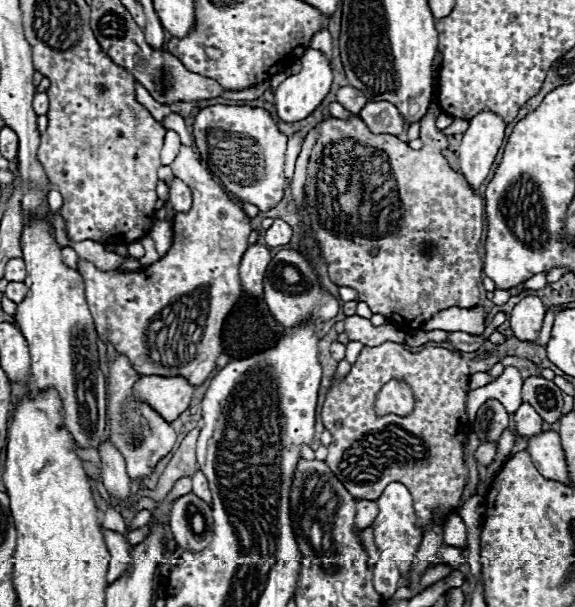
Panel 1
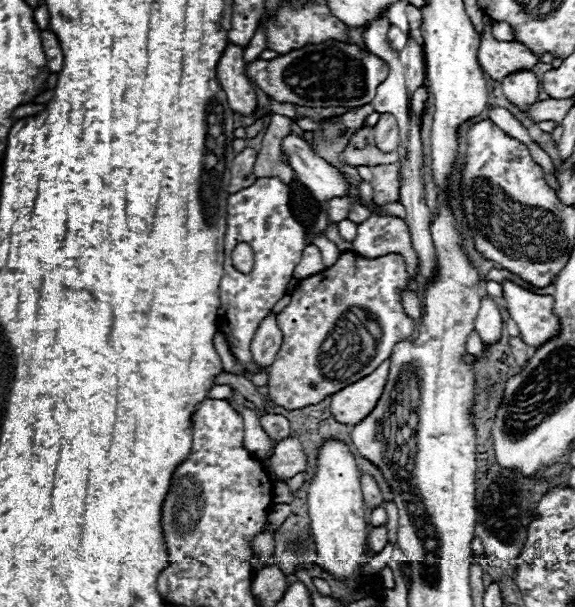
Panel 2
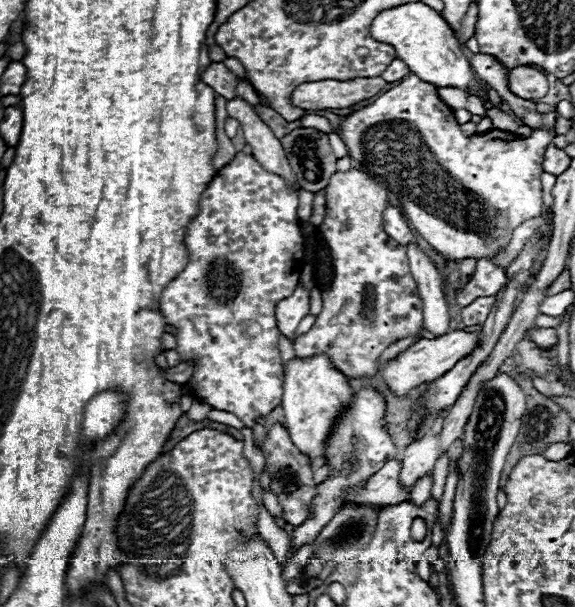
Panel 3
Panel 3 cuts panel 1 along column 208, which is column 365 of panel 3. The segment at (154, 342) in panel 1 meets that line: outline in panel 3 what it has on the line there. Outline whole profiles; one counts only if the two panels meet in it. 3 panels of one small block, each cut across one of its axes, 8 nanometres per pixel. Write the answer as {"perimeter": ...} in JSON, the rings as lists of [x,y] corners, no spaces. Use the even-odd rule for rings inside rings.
{"perimeter":[[[350,170],[346,174],[336,172],[326,188],[326,218],[318,228],[328,242],[336,276],[332,280],[332,286],[322,292],[324,308],[316,316],[316,324],[294,342],[294,350],[300,358],[326,352],[332,358],[332,364],[346,378],[376,374],[376,370],[380,368],[378,358],[384,348],[400,338],[416,334],[422,328],[422,300],[408,266],[406,246],[394,242],[382,228],[382,212],[386,208],[386,202],[386,186],[364,170]]]}

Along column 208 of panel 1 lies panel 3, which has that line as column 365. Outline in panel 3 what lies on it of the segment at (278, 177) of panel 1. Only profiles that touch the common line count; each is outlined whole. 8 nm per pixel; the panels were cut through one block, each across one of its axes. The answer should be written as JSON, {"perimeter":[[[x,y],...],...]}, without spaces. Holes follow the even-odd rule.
{"perimeter":[[[410,74],[398,86],[382,94],[372,106],[348,114],[340,124],[340,134],[352,160],[388,184],[388,190],[396,194],[410,226],[432,248],[444,252],[448,260],[480,260],[494,256],[498,248],[508,244],[514,228],[542,212],[540,174],[544,172],[544,150],[552,142],[556,126],[550,124],[550,114],[542,114],[542,122],[542,128],[532,128],[530,138],[516,138],[516,134],[506,134],[504,130],[468,138],[460,130],[454,110],[440,100],[436,86]]]}

